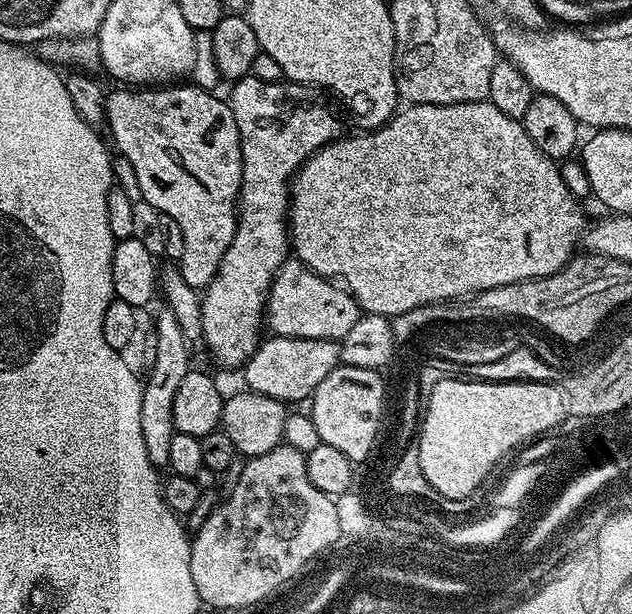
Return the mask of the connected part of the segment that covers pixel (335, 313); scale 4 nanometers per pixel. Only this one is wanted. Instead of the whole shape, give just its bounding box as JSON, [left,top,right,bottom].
[266,256,362,340]

